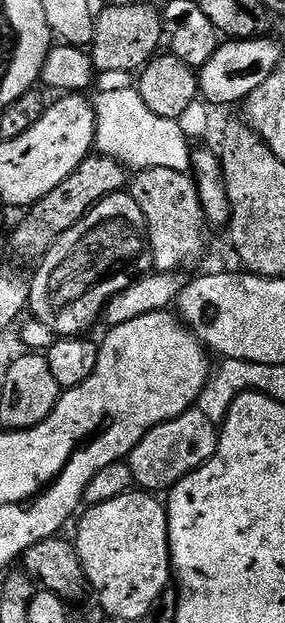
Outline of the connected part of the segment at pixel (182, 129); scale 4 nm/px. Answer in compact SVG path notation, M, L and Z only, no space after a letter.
M134 87L111 88L108 92L101 93L99 97L94 97L93 103L95 105L94 151L98 155L108 156L121 162L131 170L164 168L190 173L193 148L192 145L187 145L187 136L199 140L211 128L212 109L206 103L193 103L178 120L170 120L161 118L161 114L153 114L153 110L149 110L149 106L141 102L141 94Z

